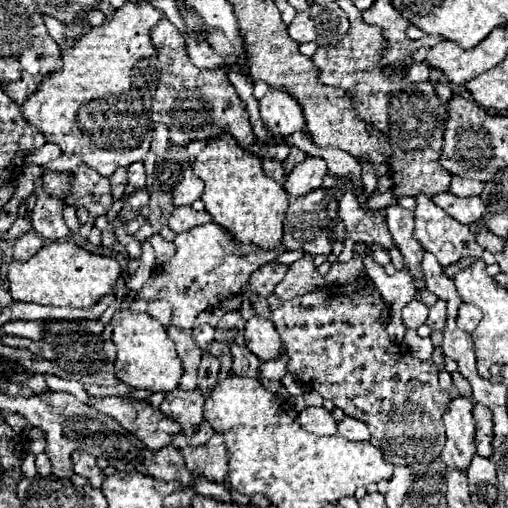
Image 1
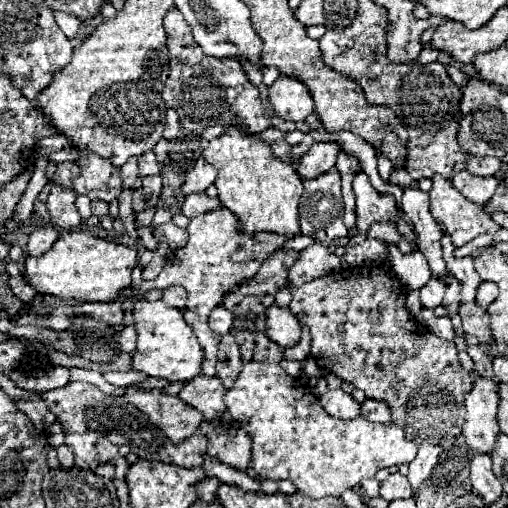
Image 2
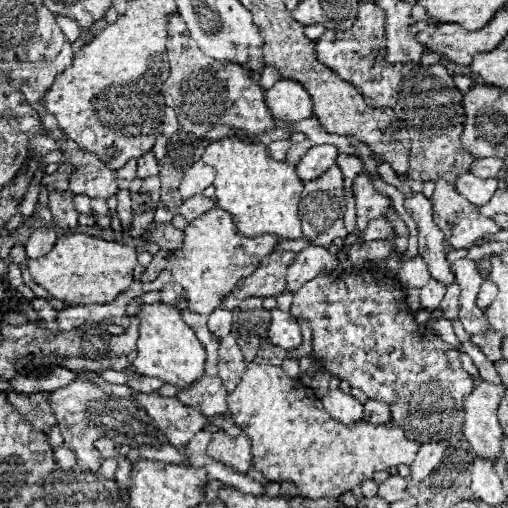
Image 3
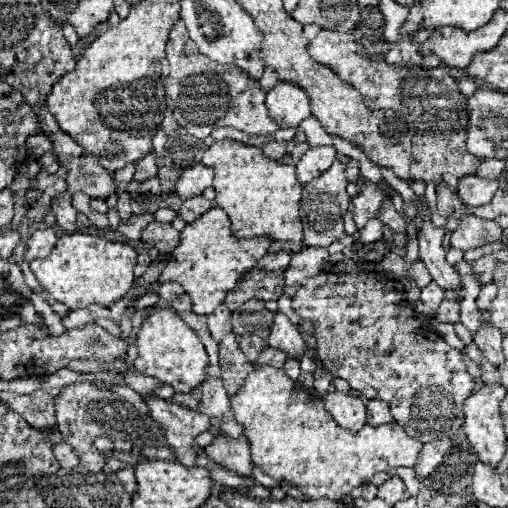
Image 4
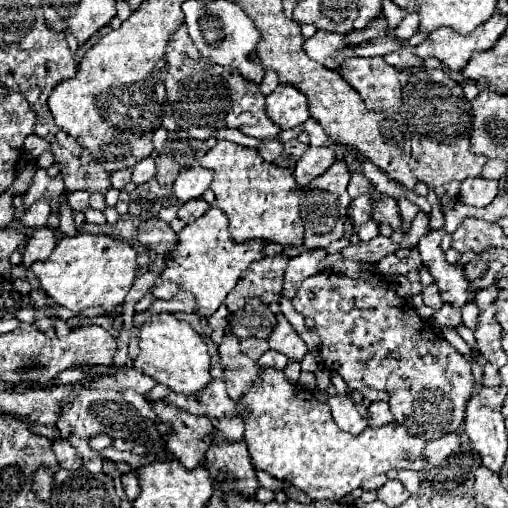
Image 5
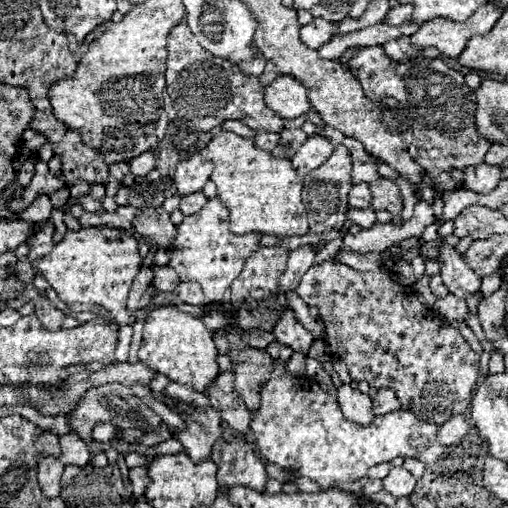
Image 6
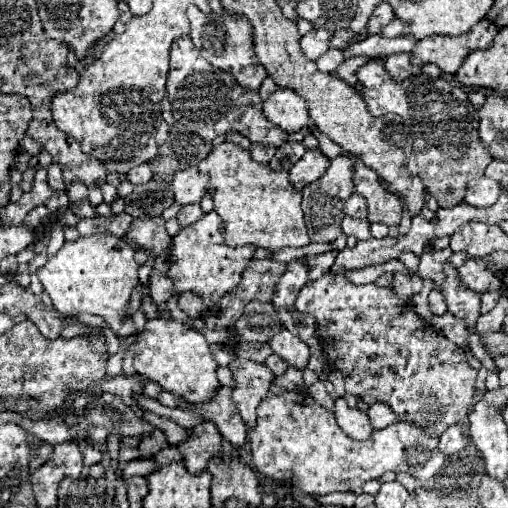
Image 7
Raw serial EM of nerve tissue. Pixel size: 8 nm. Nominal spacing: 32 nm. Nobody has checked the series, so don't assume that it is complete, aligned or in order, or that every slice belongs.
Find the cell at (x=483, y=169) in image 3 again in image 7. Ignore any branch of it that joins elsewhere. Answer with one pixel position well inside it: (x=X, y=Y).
(x=498, y=169)

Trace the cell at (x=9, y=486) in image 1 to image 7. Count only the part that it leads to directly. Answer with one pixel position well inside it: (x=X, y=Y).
(x=2, y=489)

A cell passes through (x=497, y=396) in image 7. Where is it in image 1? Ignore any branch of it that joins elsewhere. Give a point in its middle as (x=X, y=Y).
(x=461, y=422)

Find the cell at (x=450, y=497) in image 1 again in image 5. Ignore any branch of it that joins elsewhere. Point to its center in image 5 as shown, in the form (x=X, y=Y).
(x=489, y=490)

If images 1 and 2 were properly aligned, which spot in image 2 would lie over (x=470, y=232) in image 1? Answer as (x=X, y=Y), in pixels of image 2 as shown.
(x=485, y=209)

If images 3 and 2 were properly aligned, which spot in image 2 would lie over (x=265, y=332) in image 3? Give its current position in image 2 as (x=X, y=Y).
(x=265, y=332)

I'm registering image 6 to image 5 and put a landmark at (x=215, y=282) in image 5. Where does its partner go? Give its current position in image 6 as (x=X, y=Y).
(x=218, y=272)

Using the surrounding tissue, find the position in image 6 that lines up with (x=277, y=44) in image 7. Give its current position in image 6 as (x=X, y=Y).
(x=276, y=33)

